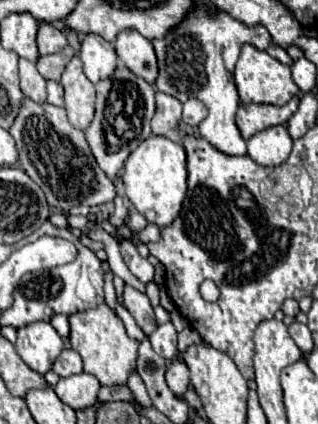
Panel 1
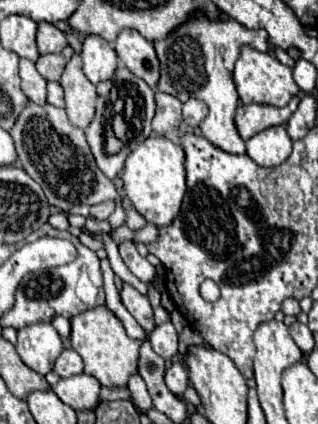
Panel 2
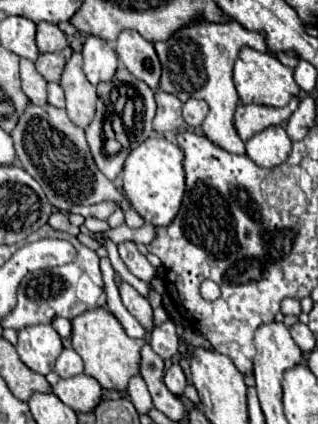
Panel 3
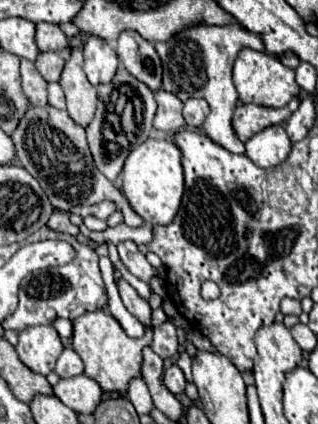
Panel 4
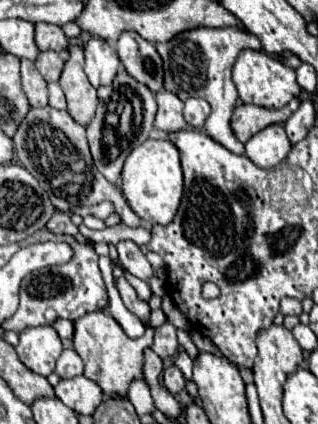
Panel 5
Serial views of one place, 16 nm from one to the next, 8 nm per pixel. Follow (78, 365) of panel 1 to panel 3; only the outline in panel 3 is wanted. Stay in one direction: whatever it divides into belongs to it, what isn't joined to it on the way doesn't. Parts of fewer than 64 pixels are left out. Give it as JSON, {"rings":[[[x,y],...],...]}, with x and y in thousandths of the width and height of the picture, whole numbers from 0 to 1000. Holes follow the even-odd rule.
{"rings":[[[201,821],[201,830],[176,849],[170,877],[189,892],[220,892],[220,887],[239,887],[239,882],[258,882],[258,873],[264,873],[258,844],[226,821]]]}

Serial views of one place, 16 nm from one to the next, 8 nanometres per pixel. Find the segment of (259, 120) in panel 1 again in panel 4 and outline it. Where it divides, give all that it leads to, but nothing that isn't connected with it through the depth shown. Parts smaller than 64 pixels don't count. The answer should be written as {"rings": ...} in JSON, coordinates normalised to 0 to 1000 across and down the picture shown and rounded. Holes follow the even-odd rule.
{"rings":[[[925,231],[906,250],[893,255],[836,255],[836,250],[811,250],[811,245],[755,245],[736,264],[736,283],[730,297],[742,307],[742,316],[755,321],[761,335],[774,335],[780,325],[792,325],[805,311],[862,297],[862,292],[887,292],[899,288],[918,264],[937,250],[937,231]]]}

